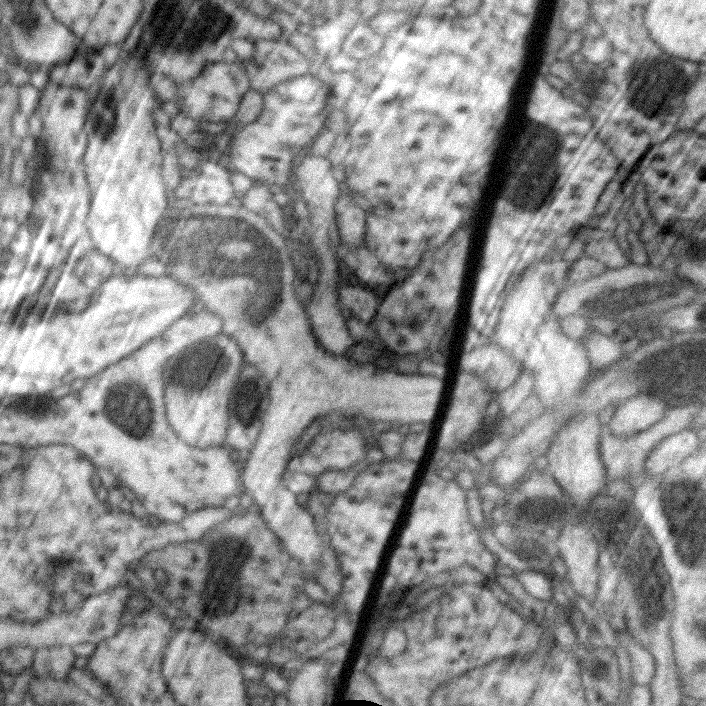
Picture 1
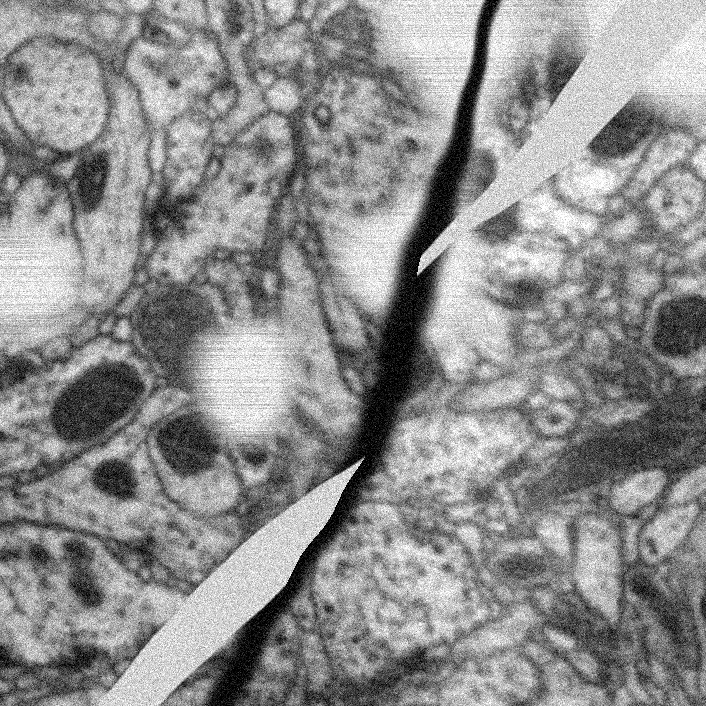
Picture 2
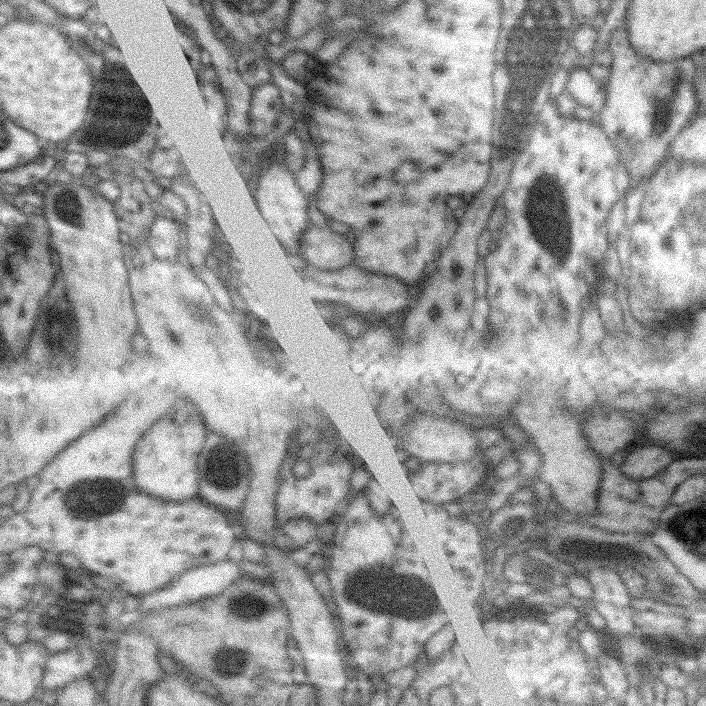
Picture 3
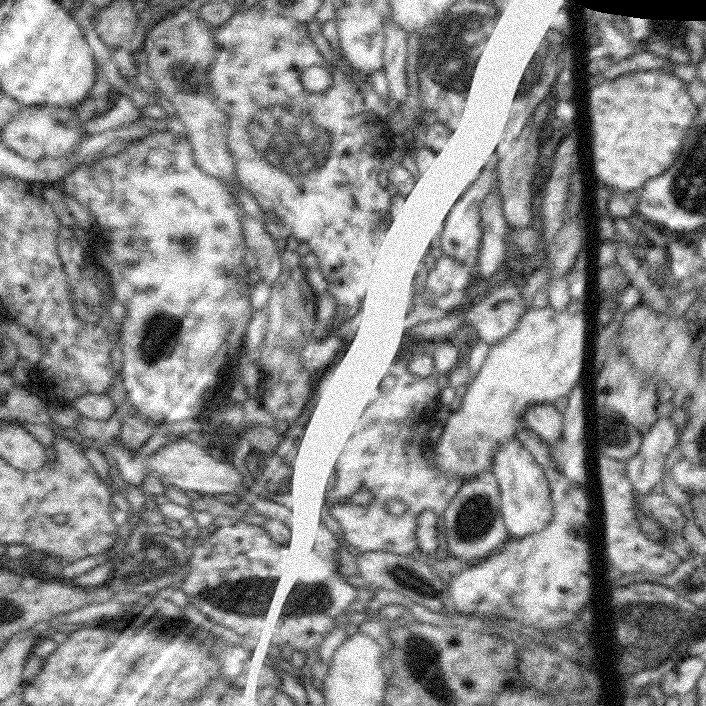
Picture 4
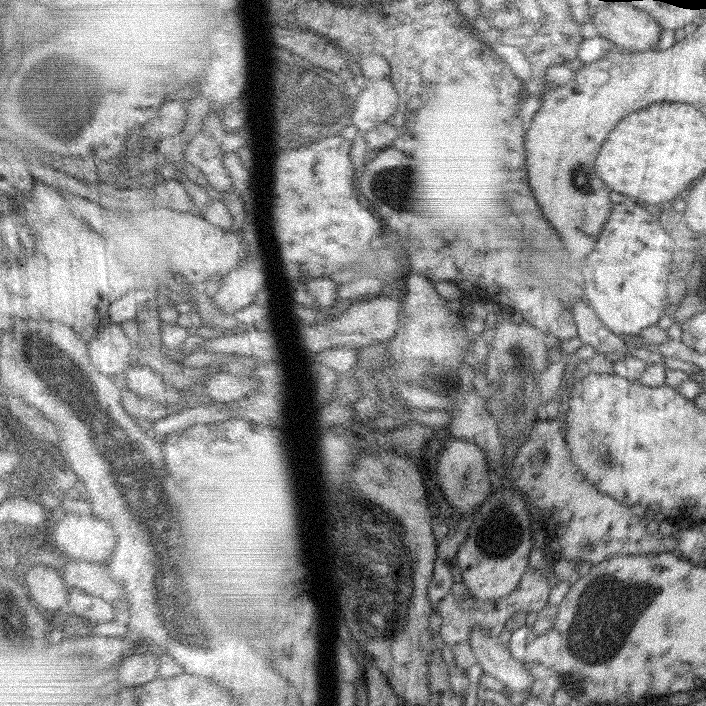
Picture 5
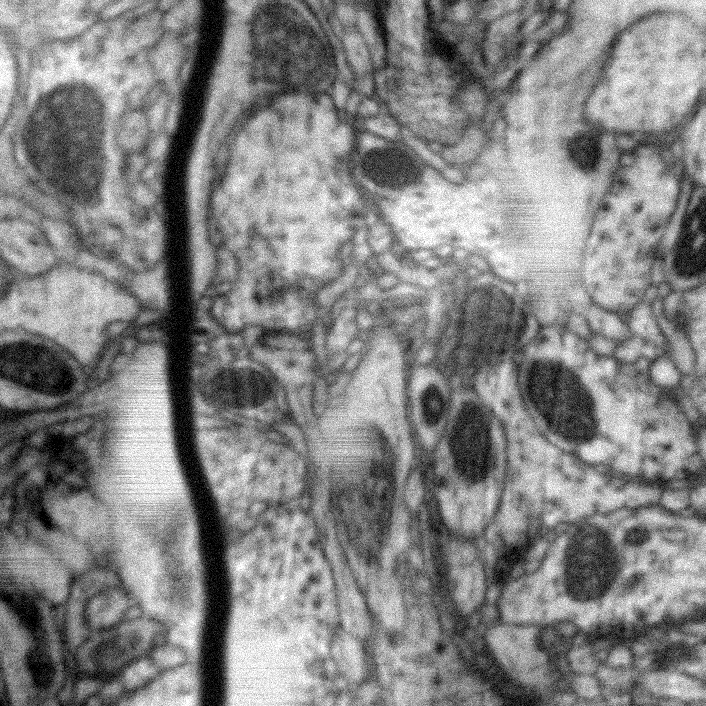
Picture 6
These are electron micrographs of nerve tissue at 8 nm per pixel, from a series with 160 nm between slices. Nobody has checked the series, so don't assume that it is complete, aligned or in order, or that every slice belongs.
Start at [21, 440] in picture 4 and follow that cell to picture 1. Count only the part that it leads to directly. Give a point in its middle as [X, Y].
[639, 413]

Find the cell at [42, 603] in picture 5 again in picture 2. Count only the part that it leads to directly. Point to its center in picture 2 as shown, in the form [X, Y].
[662, 534]

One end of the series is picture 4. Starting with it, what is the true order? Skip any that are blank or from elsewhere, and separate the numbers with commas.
4, 3, 1, 2, 6, 5

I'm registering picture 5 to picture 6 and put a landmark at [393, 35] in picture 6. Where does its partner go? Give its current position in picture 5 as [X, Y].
[426, 46]

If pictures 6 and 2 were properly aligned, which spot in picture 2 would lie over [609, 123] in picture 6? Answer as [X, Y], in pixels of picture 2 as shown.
[83, 141]

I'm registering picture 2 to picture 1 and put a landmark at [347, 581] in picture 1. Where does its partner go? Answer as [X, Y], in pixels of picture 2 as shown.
[335, 639]

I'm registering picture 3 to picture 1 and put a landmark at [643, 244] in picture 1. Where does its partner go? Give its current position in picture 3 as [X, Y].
[648, 326]

